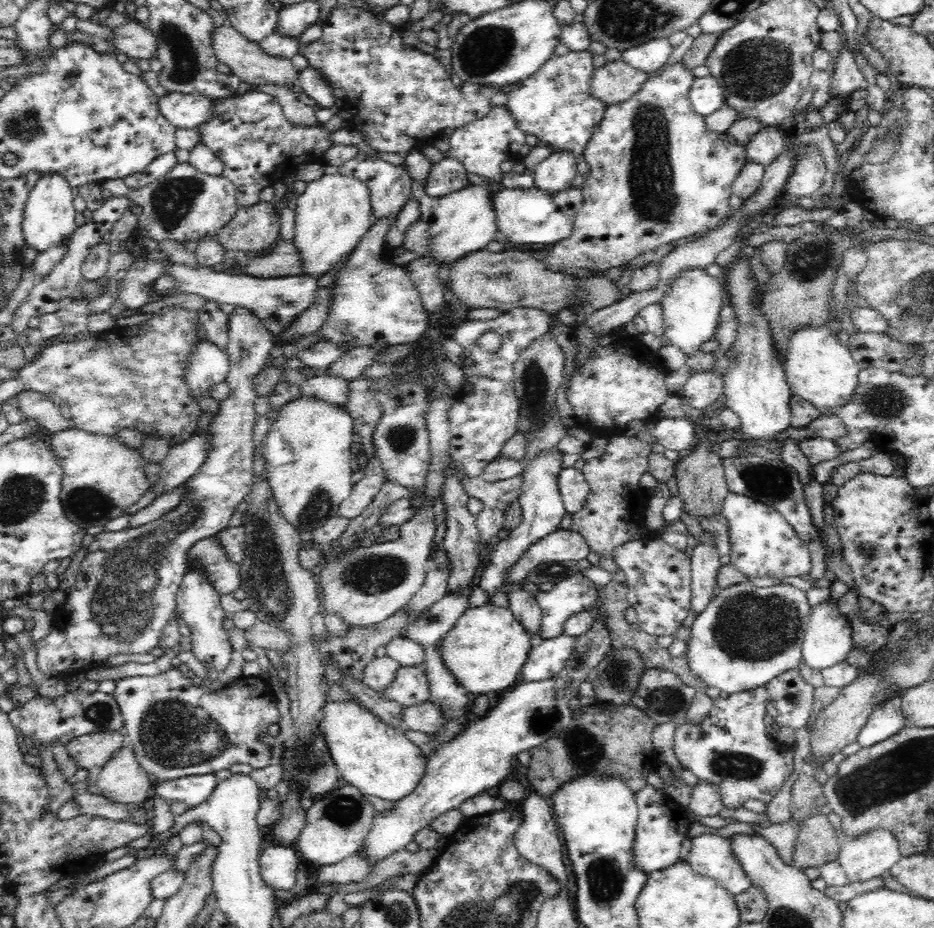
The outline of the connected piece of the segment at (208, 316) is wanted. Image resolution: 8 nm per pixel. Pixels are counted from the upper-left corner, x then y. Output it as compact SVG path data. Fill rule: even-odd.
M206 300L197 310L199 322L202 328L206 330L208 341L216 344L220 350L226 350L229 344L228 321L229 314L218 307L218 302Z

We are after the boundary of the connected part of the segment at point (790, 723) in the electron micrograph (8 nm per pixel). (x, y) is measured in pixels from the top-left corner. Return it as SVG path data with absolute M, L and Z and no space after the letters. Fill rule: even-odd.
M799 667L779 674L776 678L770 680L765 688L769 693L767 714L772 717L774 723L780 725L780 727L791 727L795 730L808 724L813 710L815 689L802 678Z

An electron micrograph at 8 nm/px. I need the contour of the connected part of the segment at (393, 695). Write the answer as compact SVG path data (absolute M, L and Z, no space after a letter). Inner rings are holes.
M401 666L390 687L380 692L387 700L394 700L402 708L428 702L430 688L426 666Z

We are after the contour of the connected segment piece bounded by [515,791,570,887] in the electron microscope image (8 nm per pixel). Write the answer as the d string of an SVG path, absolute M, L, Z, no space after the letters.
M533 791L522 801L519 809L523 813L522 824L515 836L515 845L519 853L530 862L540 865L552 878L565 887L570 874L568 874L568 866L564 862L562 842L560 842L557 822L554 822L554 818L552 818L550 804L546 802L544 796Z

